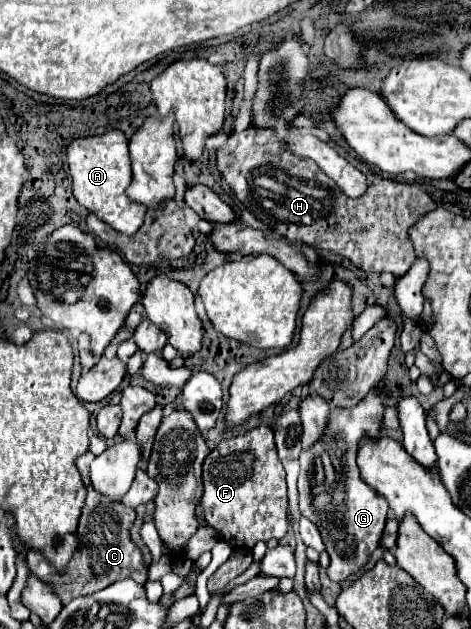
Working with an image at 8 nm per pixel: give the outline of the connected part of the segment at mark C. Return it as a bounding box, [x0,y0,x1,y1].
[28,451,146,605]

